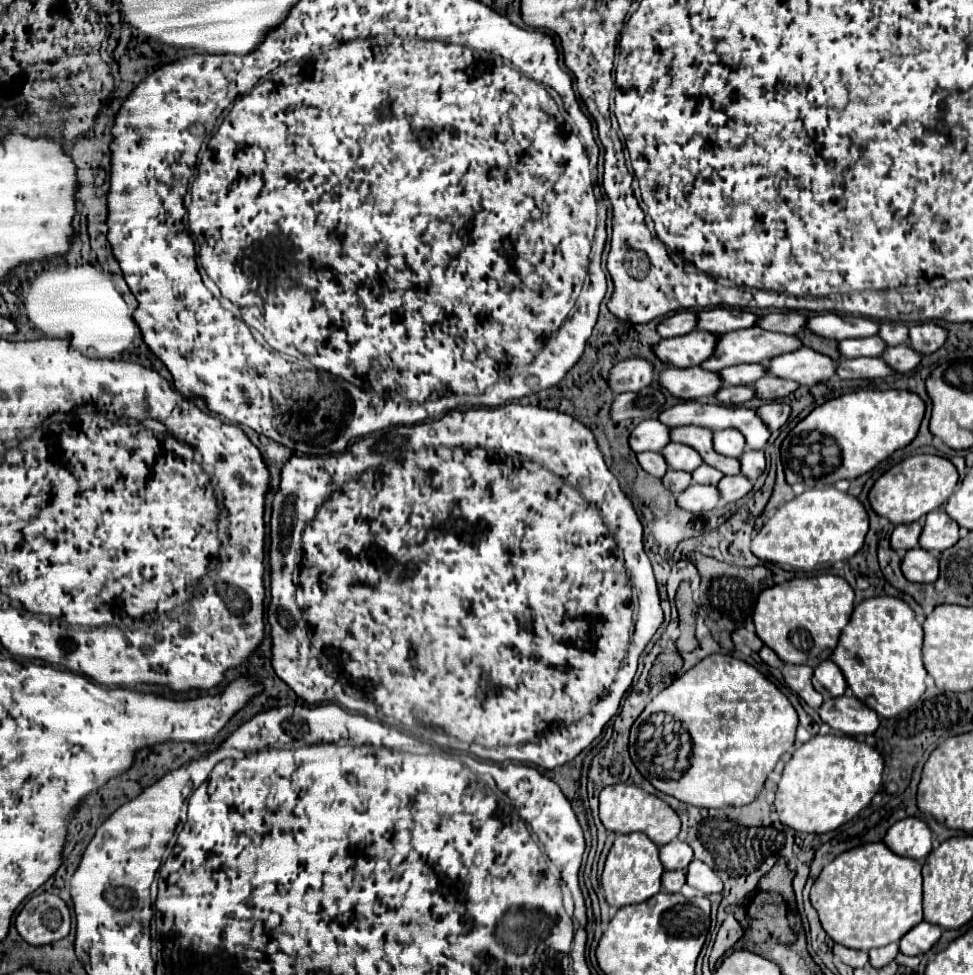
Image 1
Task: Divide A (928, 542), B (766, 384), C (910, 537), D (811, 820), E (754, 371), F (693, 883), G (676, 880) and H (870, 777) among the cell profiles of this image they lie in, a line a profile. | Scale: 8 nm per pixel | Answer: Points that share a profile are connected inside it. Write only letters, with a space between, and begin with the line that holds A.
A
B
C
D H
E
F
G

